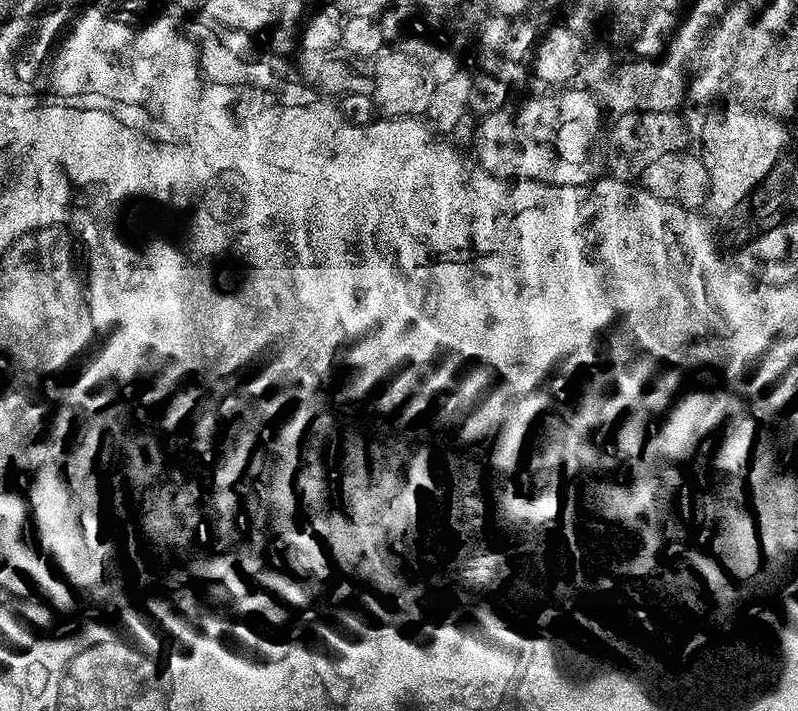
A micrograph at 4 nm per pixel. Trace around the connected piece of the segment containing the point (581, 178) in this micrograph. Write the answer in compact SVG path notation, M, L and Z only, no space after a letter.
M576 87L532 96L513 116L489 126L485 141L478 145L480 166L503 180L537 180L558 186L592 184L601 179L608 168L605 109L586 89Z

